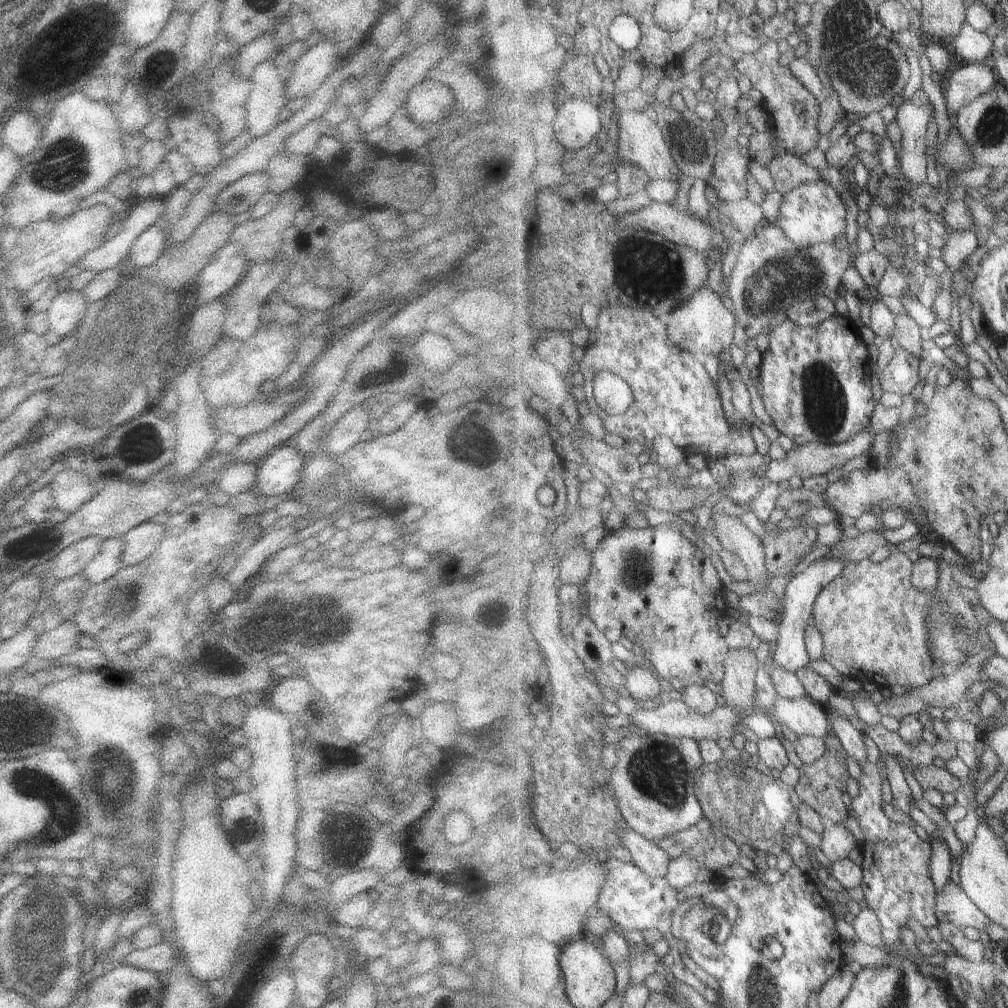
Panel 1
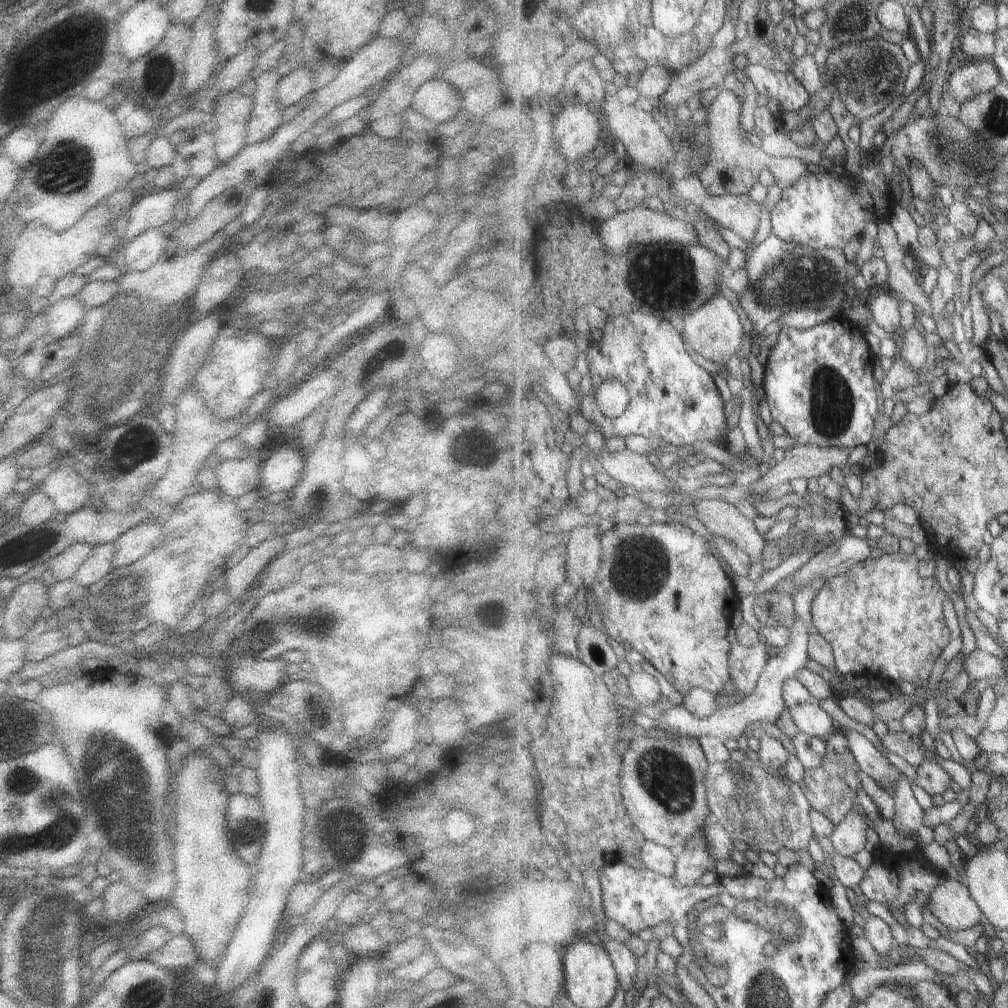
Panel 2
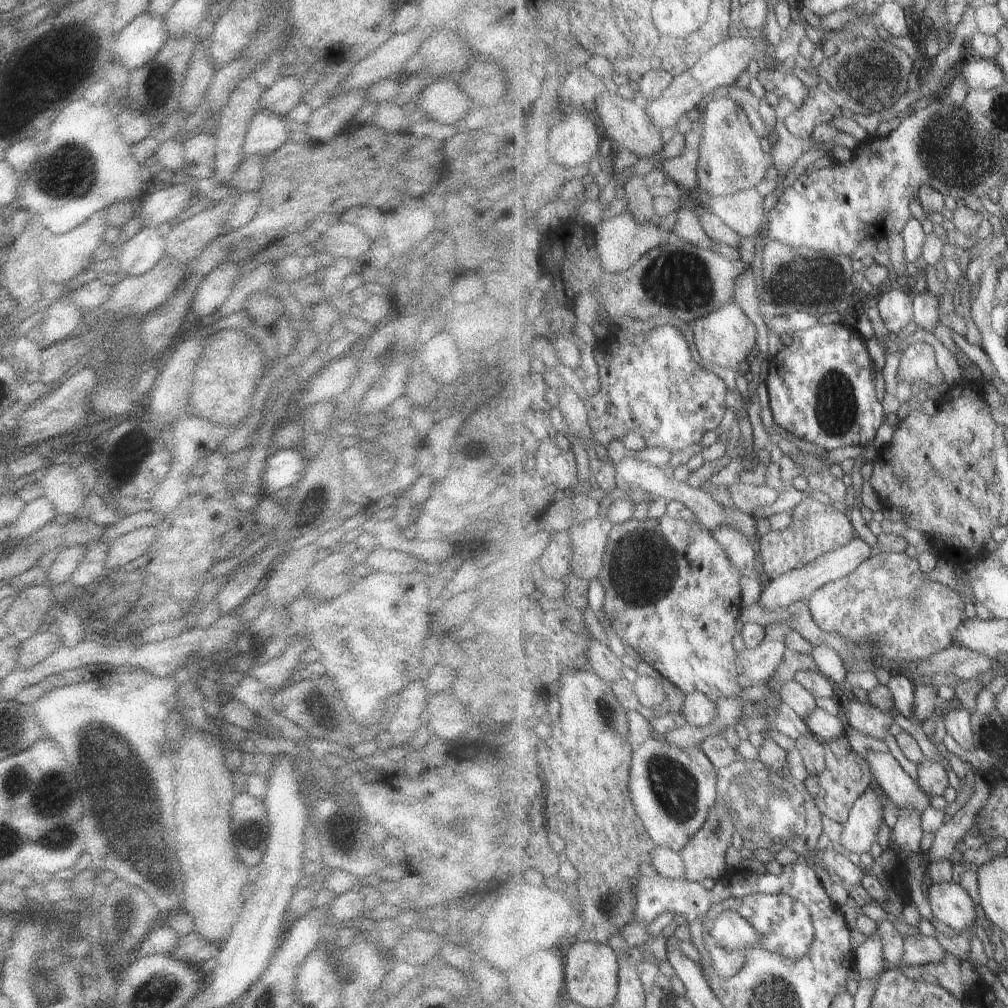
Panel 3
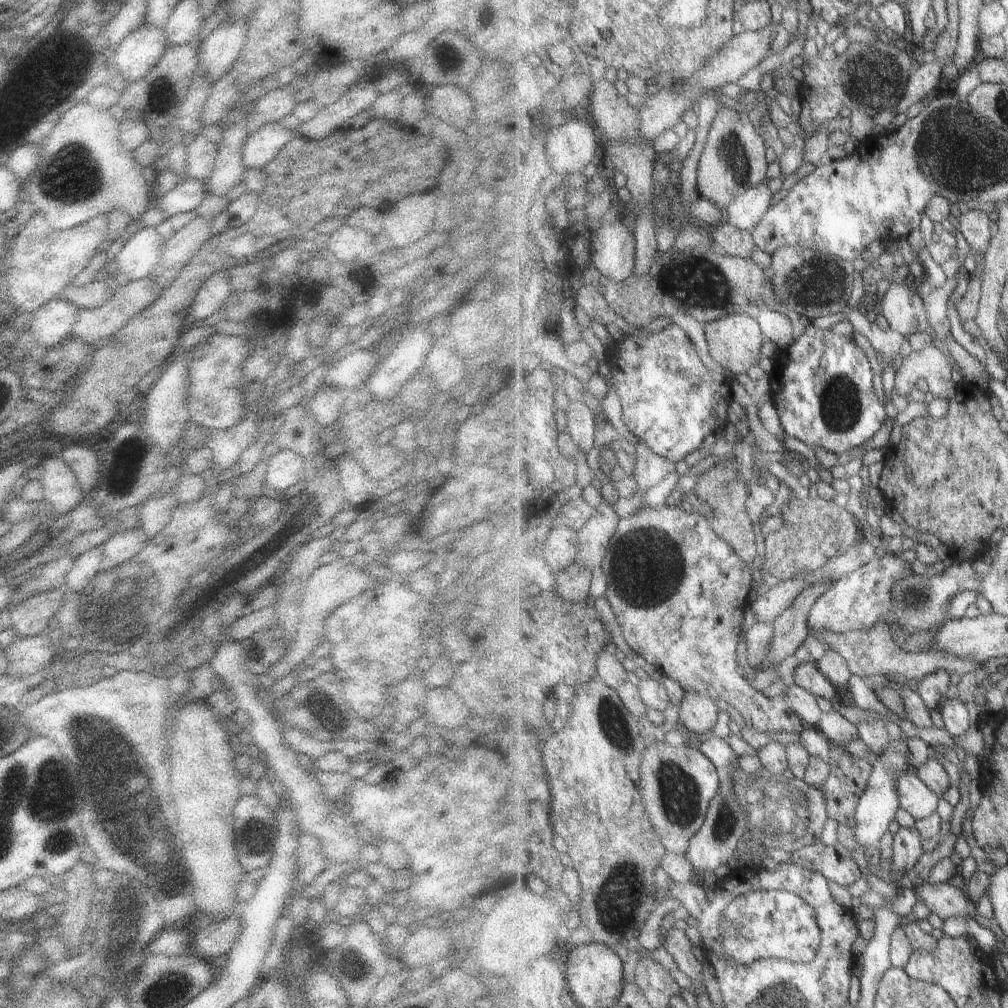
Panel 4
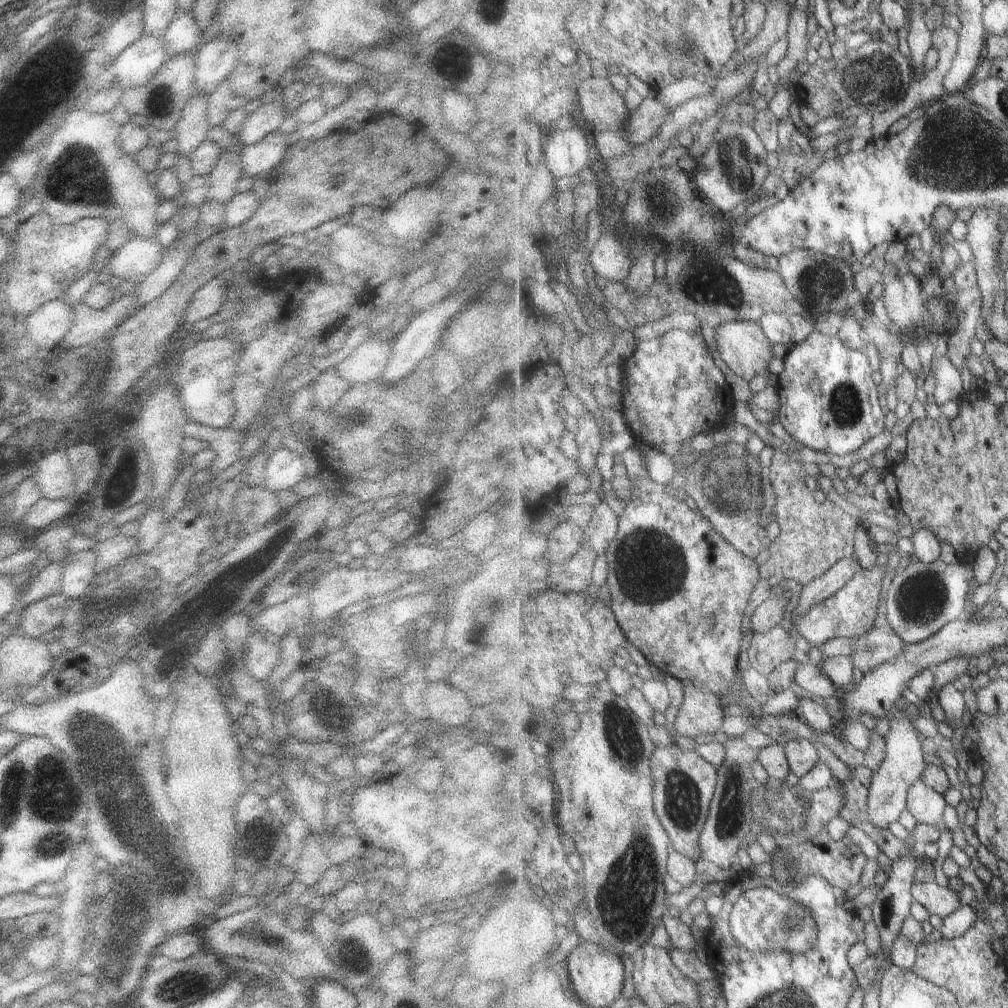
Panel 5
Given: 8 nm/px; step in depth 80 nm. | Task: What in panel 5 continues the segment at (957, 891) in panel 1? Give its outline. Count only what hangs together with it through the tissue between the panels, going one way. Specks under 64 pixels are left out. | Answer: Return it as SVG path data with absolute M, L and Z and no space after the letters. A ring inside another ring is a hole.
M932 879L918 882L912 887L912 901L925 907L930 915L941 918L954 915L963 905L959 902L959 892L949 886L939 886Z

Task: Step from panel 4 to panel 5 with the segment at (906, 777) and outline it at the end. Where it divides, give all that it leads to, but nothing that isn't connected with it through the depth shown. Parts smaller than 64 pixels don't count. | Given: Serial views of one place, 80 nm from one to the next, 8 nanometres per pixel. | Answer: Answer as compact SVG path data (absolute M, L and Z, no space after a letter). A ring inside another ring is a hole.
M921 778L909 788L907 810L915 816L919 824L933 824L939 826L941 831L947 830L943 822L943 814L947 808L945 798L927 786Z

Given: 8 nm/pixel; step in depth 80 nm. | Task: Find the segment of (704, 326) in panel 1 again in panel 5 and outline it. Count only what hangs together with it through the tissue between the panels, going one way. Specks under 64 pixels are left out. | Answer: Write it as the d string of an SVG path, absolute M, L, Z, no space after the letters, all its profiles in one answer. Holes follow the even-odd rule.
M735 321L723 323L716 326L715 330L716 348L720 358L738 376L746 381L753 380L755 376L769 373L769 362L773 360L773 344L763 332L758 321Z

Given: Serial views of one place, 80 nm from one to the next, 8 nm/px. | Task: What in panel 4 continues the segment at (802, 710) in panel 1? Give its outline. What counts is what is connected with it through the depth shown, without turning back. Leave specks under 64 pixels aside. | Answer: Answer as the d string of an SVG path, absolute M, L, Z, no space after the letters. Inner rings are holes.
M822 712L821 720L815 724L814 730L824 735L829 742L835 744L848 744L855 738L860 738L857 725L849 722L839 712Z

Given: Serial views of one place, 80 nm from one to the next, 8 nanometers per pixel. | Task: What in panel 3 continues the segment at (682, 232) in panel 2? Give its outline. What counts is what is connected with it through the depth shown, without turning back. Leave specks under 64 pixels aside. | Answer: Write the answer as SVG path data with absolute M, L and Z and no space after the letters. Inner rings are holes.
M627 210L619 213L610 220L605 220L594 227L595 245L601 256L601 266L608 272L625 272L635 265L635 262L644 256L651 248L663 244L665 240L673 237L673 229L667 232L661 229L658 222L639 222L631 212Z

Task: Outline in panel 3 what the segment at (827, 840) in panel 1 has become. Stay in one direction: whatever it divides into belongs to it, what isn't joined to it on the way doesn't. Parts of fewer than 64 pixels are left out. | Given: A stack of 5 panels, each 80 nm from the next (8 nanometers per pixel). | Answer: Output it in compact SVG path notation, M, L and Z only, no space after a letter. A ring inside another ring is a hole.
M875 780L870 784L871 788L855 802L849 819L843 823L843 834L838 841L841 847L851 853L862 854L871 850L871 846L878 842L877 836L885 818L885 804L873 790L878 784Z

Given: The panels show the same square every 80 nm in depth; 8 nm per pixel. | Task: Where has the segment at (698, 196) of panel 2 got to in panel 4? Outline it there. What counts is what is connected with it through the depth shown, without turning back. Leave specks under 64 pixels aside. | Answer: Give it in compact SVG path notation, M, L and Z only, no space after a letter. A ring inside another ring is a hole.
M767 179L754 188L745 190L745 194L739 194L731 204L725 208L719 208L721 218L731 226L751 232L763 218L763 214L772 206L773 192L769 188Z

